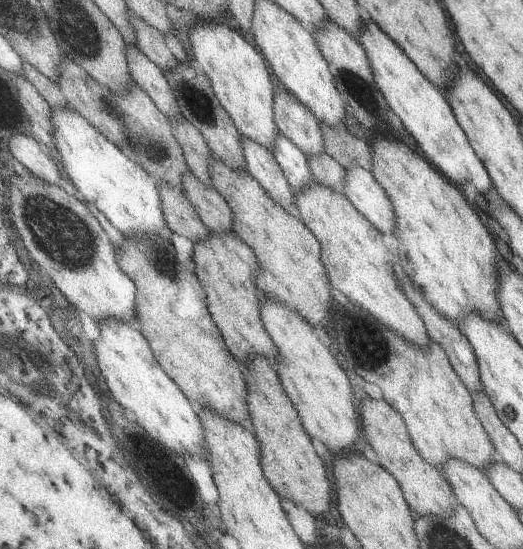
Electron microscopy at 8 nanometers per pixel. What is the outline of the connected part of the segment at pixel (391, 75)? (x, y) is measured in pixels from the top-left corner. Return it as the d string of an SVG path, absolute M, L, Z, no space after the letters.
M367 18L363 21L365 21L364 29L362 33L358 33L356 40L365 50L375 83L381 90L387 105L402 121L423 157L451 183L460 187L464 183L472 183L478 193L487 195L493 189L487 170L471 147L464 130L457 123L452 107L441 89L432 84L417 69L404 51L387 34L384 34L375 22Z

